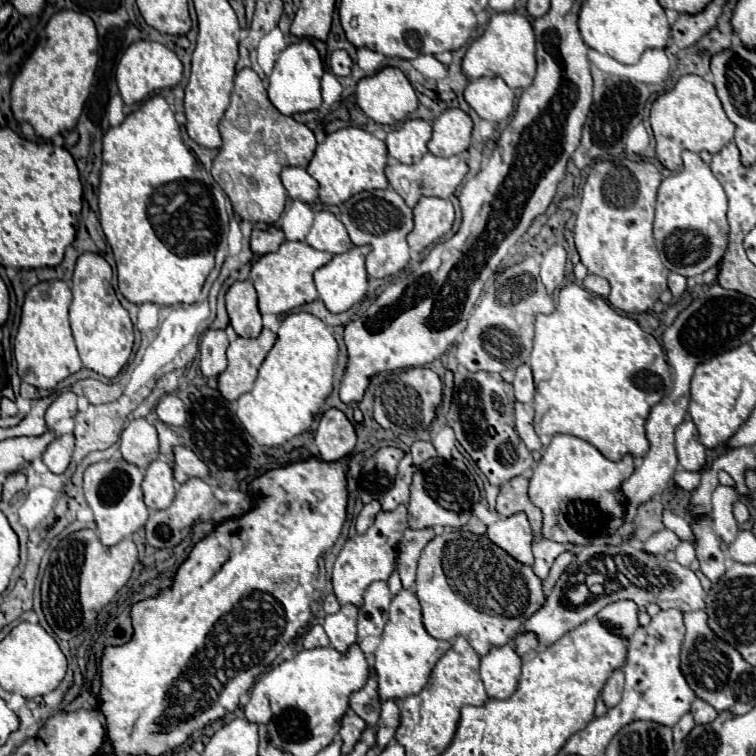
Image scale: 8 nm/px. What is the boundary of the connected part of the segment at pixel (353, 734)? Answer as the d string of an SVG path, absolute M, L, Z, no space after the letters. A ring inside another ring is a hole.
M346 712L342 718L342 726L340 726L340 738L342 738L342 754L350 754L354 744L358 742L362 730L366 728L366 722L356 716L354 712Z

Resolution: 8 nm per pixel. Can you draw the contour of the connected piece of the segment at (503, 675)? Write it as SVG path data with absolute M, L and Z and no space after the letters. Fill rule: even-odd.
M510 644L490 648L480 662L480 678L490 698L510 698L520 678L520 656Z

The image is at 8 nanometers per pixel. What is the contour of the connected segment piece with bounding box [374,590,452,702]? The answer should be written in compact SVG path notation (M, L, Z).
M402 590L396 598L392 598L390 618L388 618L388 624L384 626L382 642L374 654L376 656L374 670L378 680L380 702L402 700L406 696L420 692L426 686L434 664L448 648L452 648L450 642L440 642L432 638L426 632L426 628L418 622L418 598L412 592Z

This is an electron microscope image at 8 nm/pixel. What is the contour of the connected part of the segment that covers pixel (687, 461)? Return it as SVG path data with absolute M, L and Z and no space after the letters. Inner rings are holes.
M684 420L676 428L676 452L684 470L700 470L706 464L706 448L698 440L698 430L692 420Z

